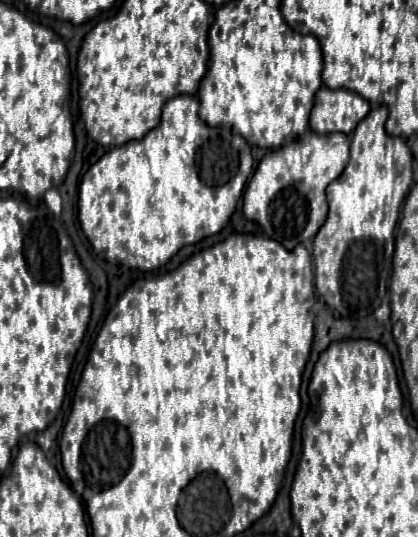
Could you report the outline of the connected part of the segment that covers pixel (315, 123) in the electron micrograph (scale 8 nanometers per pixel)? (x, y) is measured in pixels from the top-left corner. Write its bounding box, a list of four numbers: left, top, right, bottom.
[310,85,370,133]

